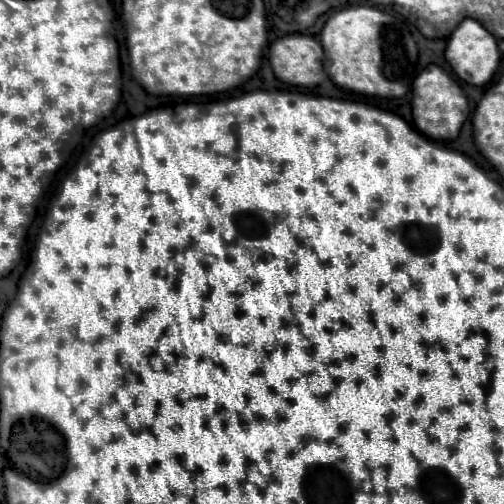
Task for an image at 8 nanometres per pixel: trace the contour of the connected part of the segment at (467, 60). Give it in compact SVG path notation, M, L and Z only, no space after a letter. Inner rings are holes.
M467 18L467 20L463 20L463 22L455 28L455 32L451 34L451 38L449 38L449 42L447 42L445 58L447 58L447 62L451 64L453 72L455 72L461 80L465 80L467 84L473 84L473 86L483 86L483 84L487 84L487 82L493 78L493 74L495 74L495 70L497 70L497 66L499 66L501 52L499 52L499 48L497 48L497 40L495 40L477 20Z

